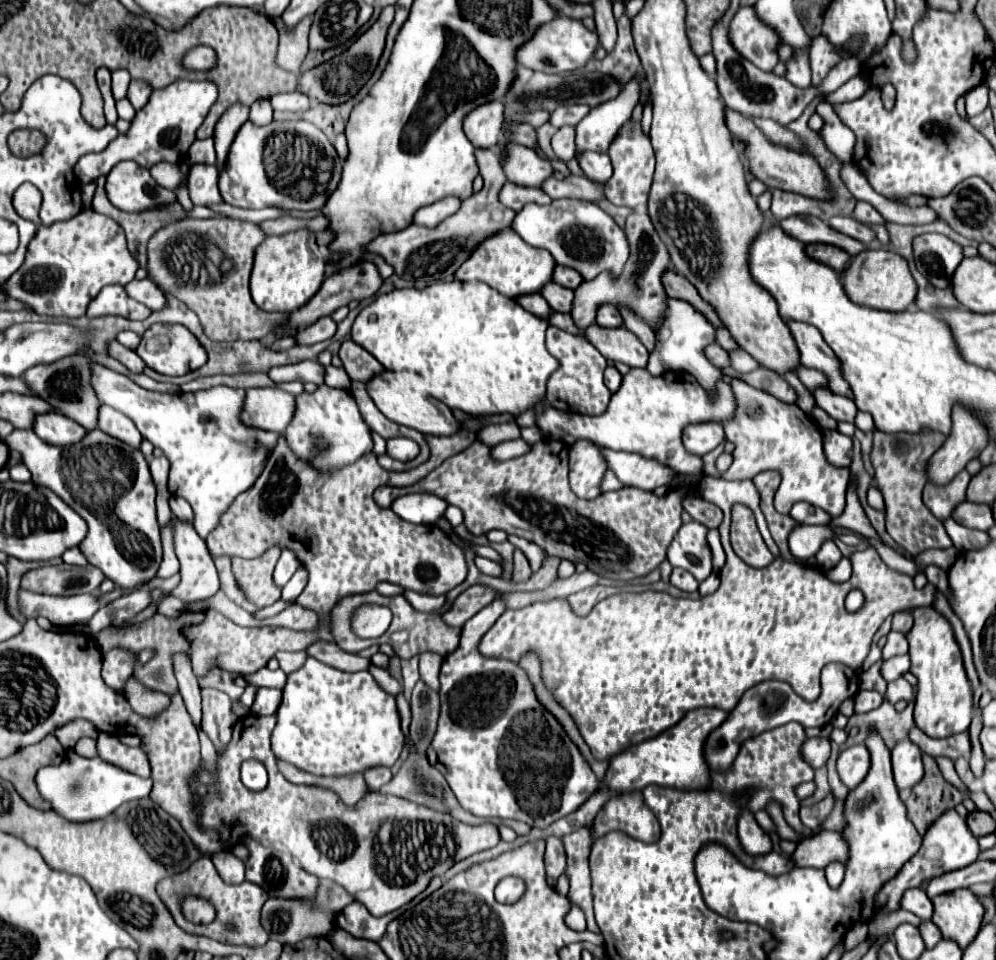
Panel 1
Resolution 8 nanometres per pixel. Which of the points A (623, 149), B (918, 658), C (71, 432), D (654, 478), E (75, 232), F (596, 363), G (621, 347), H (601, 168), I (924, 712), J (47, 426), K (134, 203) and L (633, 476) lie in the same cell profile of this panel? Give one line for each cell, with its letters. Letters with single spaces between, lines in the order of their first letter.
A
B I
C J
D L
E
F
G
H
K

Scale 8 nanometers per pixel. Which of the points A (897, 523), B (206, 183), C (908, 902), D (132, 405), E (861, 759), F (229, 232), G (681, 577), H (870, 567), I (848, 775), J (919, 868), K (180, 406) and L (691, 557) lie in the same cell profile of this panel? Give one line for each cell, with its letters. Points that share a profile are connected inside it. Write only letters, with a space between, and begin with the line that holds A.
A
B
C
D K
E I
F
G
H
J
L

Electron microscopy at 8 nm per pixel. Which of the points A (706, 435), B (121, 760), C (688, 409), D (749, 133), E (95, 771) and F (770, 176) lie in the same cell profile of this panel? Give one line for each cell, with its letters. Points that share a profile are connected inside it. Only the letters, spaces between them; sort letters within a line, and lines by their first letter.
A
B
C
D F
E

